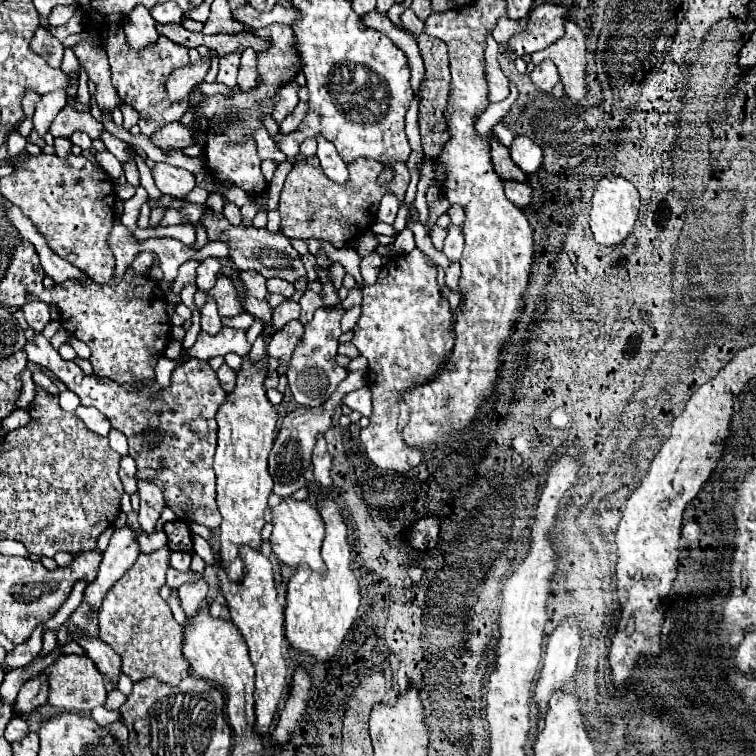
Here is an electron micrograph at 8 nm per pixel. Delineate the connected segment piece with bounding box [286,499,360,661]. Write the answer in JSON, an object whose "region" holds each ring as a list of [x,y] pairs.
{"region":[[[324,499],[320,505],[320,513],[326,523],[326,537],[322,543],[326,573],[310,571],[310,567],[298,567],[292,575],[286,595],[286,637],[292,647],[326,661],[340,649],[348,629],[356,619],[360,591],[358,581],[352,573],[348,529],[340,515],[340,507],[332,499]]]}

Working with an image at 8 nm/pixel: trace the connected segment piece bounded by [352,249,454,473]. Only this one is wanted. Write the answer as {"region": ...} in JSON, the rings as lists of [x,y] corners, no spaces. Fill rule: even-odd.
{"region":[[[414,249],[408,255],[392,257],[380,271],[374,285],[364,287],[362,317],[354,327],[352,343],[368,359],[368,387],[372,391],[370,425],[362,429],[368,459],[388,471],[408,471],[422,463],[424,449],[404,443],[398,431],[400,393],[424,385],[444,365],[454,345],[454,319],[450,305],[444,303],[436,281],[436,267],[428,265],[424,253]]]}

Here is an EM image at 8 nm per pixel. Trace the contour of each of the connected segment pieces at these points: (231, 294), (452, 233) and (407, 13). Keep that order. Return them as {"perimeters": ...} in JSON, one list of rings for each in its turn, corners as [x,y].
{"perimeters":[[[[220,277],[216,281],[214,289],[210,291],[210,297],[216,299],[220,317],[236,317],[244,311],[242,303],[240,303],[240,297],[236,293],[236,287],[232,285],[232,281],[228,277]]],[[[450,225],[448,227],[448,237],[444,241],[444,253],[448,259],[456,261],[462,257],[464,249],[464,239],[462,239],[462,227],[460,225]]],[[[411,8],[406,9],[402,15],[401,20],[405,28],[411,31],[415,36],[419,36],[423,33],[424,23],[416,17],[414,11]]]]}

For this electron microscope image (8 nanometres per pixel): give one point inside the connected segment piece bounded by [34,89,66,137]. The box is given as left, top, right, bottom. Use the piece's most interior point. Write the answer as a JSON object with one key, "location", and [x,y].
{"location":[49,106]}

